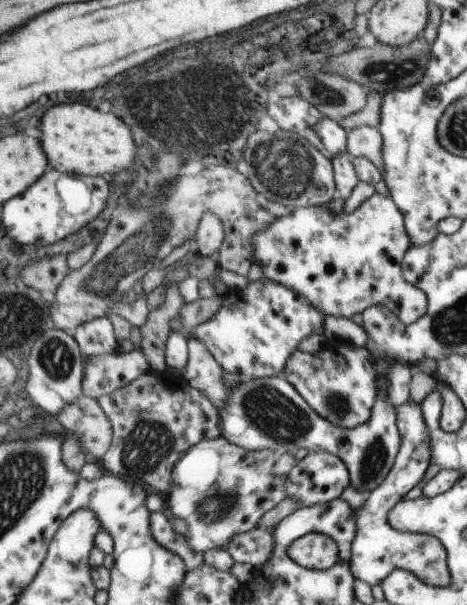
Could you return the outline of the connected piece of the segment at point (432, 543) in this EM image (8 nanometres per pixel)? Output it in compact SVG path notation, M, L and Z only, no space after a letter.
M406 401L396 409L396 426L400 433L400 450L389 474L385 480L373 488L371 492L363 494L363 504L354 510L356 521L356 538L350 546L349 565L352 576L365 582L369 587L381 584L389 572L401 569L411 571L423 584L435 588L449 586L449 572L446 566L446 552L441 542L434 536L418 532L401 532L388 524L388 512L399 503L403 494L407 494L419 480L427 468L429 460L429 428L425 428L424 413L419 410L420 404Z

